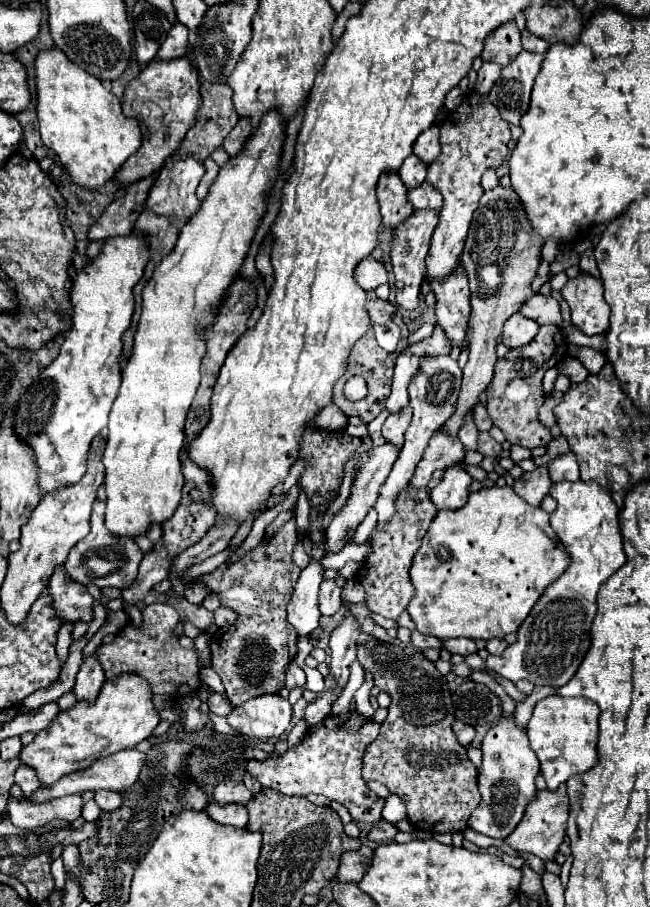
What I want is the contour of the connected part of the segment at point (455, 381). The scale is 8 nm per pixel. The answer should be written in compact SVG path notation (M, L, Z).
M437 356L433 360L421 360L421 372L417 372L417 376L413 376L413 380L409 382L409 402L413 406L413 420L405 432L405 444L399 454L399 460L395 462L387 482L383 484L379 492L379 500L375 504L375 510L379 512L379 522L381 522L379 526L383 526L395 514L395 498L399 490L405 488L409 480L413 478L415 466L421 460L433 432L441 428L441 424L445 424L449 416L453 416L459 390L461 390L461 368L451 356Z

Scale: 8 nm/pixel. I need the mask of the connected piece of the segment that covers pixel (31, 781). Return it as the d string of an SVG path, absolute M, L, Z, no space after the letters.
M21 764L19 770L15 772L15 784L21 786L25 796L31 796L41 784L37 784L37 772L33 772L33 768Z

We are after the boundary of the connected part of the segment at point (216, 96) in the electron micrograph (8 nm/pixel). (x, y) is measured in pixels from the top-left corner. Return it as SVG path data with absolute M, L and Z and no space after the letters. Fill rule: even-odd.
M203 82L201 84L201 108L197 112L197 120L193 124L193 128L189 128L189 132L185 134L181 146L179 146L179 154L187 156L187 154L195 154L201 162L211 156L211 152L223 144L223 138L235 128L239 116L235 112L233 106L233 90L229 88L229 84L213 84L213 82Z

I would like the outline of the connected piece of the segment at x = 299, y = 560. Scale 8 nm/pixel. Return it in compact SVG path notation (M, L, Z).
M298 542L294 548L292 559L301 569L305 568L310 562L309 555L305 552L303 542Z

